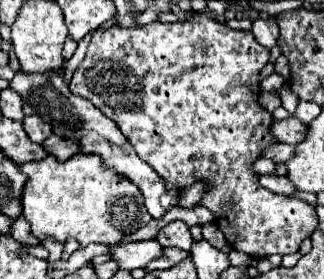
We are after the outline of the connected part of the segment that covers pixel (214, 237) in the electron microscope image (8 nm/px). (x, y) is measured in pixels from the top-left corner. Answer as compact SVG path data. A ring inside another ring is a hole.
M215 223L203 225L203 237L205 237L209 243L213 243L217 249L221 249L223 253L229 253L229 251L231 251L231 245L227 243L227 239L223 237L221 229L217 229Z

